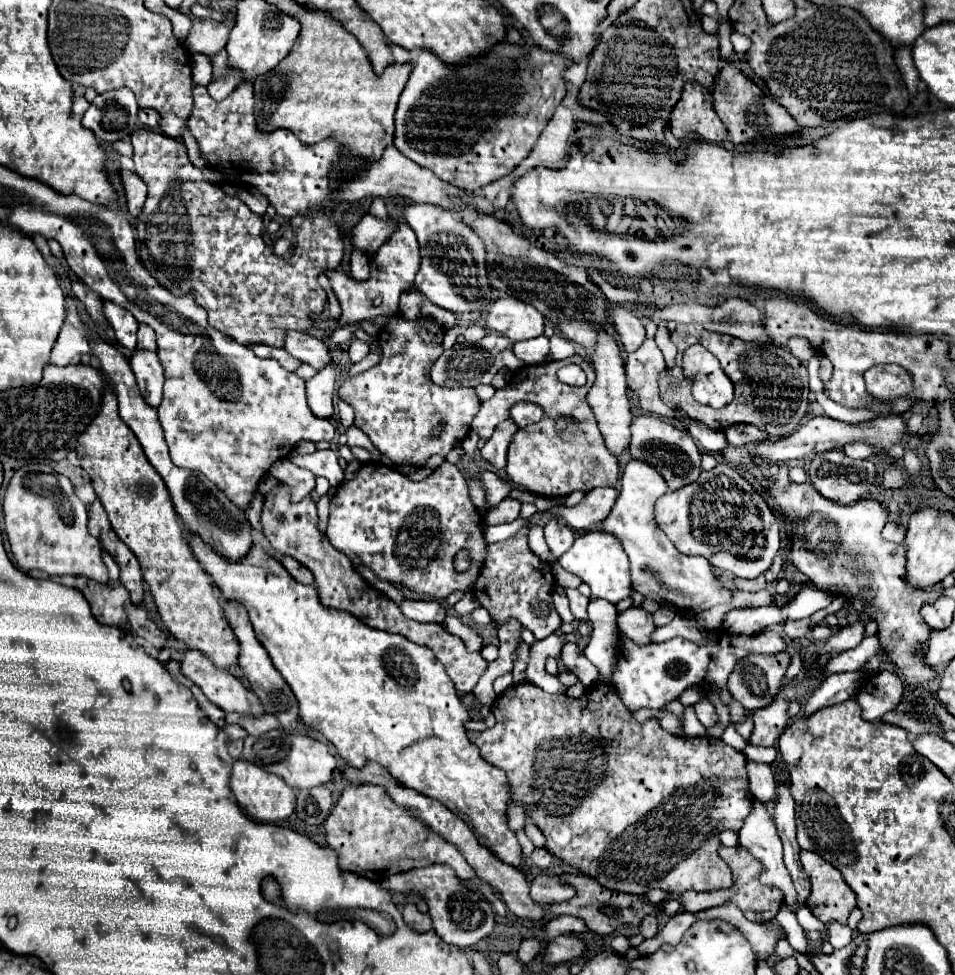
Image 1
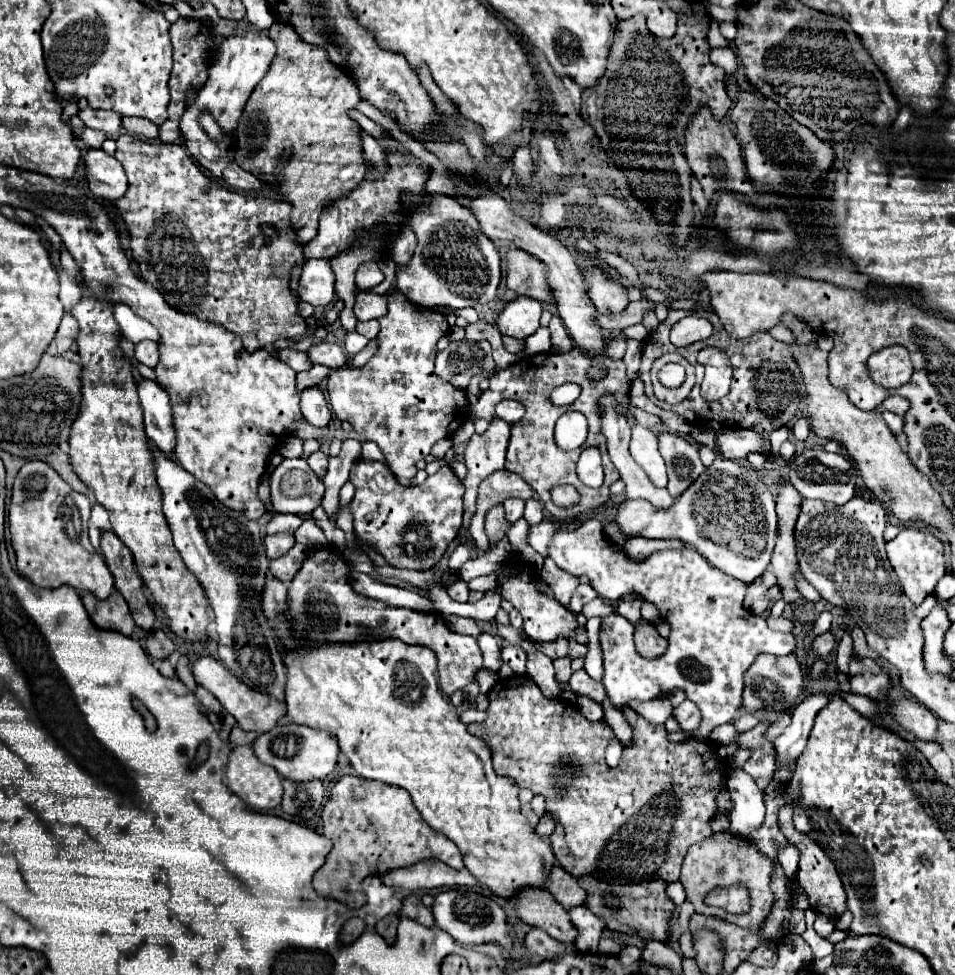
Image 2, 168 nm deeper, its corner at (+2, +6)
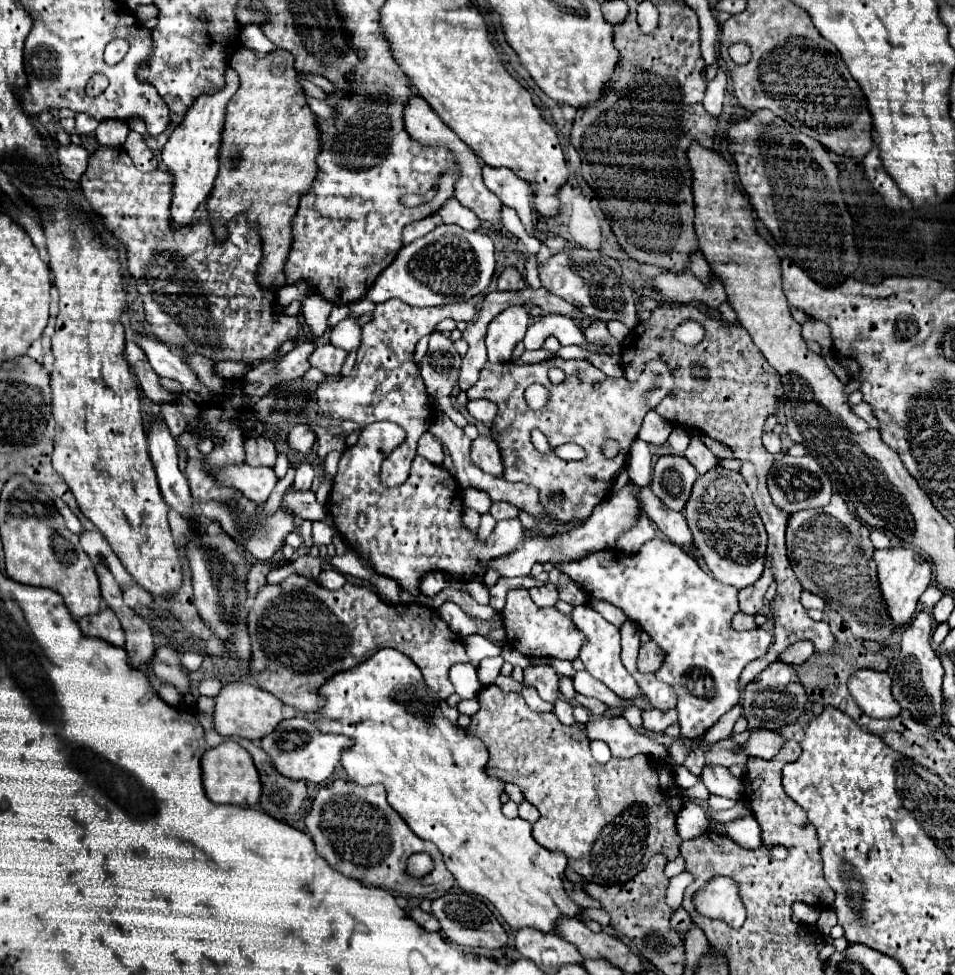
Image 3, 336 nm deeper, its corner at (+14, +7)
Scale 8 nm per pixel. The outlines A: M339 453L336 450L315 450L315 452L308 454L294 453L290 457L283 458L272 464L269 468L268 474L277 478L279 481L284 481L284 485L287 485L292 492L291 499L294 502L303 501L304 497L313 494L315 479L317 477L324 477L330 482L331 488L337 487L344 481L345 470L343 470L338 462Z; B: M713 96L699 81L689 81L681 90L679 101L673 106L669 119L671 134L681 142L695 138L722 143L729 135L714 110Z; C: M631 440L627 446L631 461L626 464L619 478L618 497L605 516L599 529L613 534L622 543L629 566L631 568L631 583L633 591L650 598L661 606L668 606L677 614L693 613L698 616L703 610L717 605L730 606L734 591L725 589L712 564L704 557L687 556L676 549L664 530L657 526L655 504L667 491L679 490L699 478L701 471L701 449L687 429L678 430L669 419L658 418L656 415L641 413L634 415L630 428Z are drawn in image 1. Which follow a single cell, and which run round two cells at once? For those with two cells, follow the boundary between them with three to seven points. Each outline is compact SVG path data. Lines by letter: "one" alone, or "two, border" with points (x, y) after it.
A: two, border (289, 457), (293, 463), (308, 469), (316, 477)
B: one
C: two, border (631, 460), (642, 460), (649, 463), (661, 475), (669, 490)

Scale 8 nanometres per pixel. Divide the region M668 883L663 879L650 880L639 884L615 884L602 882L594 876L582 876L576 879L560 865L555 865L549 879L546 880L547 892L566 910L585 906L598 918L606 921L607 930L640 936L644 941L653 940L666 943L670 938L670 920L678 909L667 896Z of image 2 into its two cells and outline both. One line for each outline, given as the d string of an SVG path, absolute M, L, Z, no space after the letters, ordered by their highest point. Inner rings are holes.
M556 864L552 869L549 879L546 880L546 889L566 910L586 904L587 895L579 886L578 879L560 865Z
M582 876L579 886L586 892L586 908L606 921L607 930L640 936L644 941L666 943L670 938L670 920L678 909L667 896L668 883L663 879L650 880L639 884L615 884L602 882L594 876Z

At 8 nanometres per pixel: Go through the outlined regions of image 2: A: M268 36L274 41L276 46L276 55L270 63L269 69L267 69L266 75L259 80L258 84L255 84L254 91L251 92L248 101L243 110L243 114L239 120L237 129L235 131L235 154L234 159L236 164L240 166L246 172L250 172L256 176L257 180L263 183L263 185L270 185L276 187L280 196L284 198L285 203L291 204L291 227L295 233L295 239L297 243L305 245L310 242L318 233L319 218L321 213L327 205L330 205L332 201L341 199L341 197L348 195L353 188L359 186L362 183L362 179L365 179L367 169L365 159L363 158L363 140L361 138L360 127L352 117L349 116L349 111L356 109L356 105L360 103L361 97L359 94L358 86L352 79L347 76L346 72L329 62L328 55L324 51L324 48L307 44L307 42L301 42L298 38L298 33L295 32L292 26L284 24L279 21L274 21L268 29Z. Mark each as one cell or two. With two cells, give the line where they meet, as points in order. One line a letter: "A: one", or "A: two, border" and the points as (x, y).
A: one

